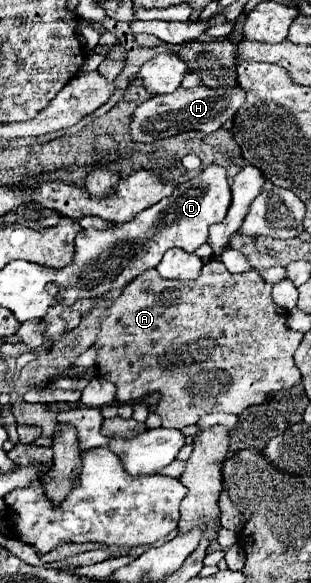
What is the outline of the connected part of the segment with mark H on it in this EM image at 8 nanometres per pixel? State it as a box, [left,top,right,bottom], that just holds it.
[129,88,245,142]

